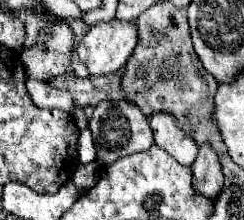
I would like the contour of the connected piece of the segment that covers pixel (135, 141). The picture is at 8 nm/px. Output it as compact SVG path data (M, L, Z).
M103 100L93 112L93 118L89 122L89 128L93 132L93 140L97 146L97 164L107 166L123 156L149 150L153 146L153 132L149 128L147 118L141 114L137 106L125 100Z

